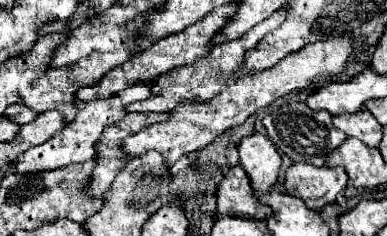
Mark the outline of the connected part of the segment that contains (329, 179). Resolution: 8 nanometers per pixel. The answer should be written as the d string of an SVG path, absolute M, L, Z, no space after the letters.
M293 163L285 175L285 189L289 195L303 199L303 203L321 211L321 207L335 203L337 193L347 187L347 173L343 167L311 167L307 163Z

